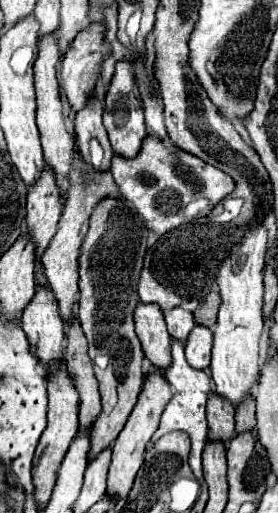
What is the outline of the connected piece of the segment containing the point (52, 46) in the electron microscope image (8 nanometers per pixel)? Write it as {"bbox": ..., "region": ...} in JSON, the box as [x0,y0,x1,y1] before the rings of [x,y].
{"bbox":[34,34,74,196],"region":[[[48,34],[46,38],[40,40],[40,54],[38,54],[38,60],[34,62],[34,86],[36,86],[36,106],[38,106],[38,110],[36,110],[36,124],[38,124],[38,130],[40,130],[40,138],[42,138],[44,160],[54,170],[58,186],[60,186],[60,192],[64,196],[66,190],[68,190],[66,174],[70,170],[70,158],[72,158],[74,142],[70,140],[70,134],[68,134],[66,122],[64,122],[64,106],[62,106],[62,96],[60,96],[60,86],[58,86],[56,64],[58,64],[56,36]]]}

